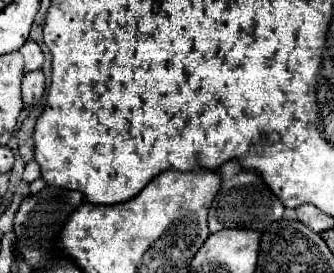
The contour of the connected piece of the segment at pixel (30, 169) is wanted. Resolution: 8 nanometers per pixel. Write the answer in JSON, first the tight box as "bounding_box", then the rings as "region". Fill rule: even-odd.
{"bounding_box":[22,159,41,184],"region":[[[33,159],[31,162],[29,162],[29,163],[25,166],[22,179],[23,179],[23,181],[26,182],[27,184],[30,184],[30,183],[32,183],[34,180],[36,180],[37,178],[39,178],[40,175],[41,175],[41,172],[40,172],[39,165],[38,165],[37,162]]]}

